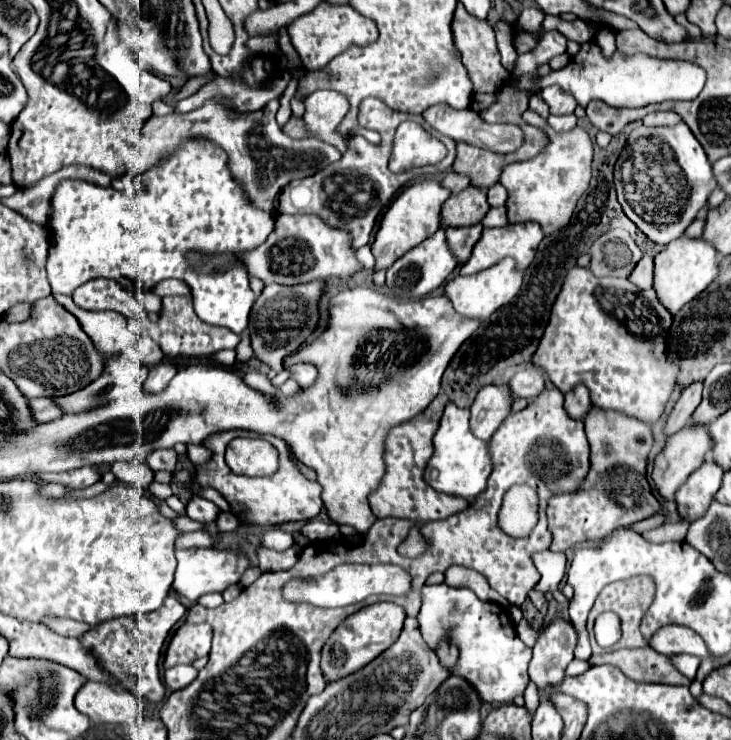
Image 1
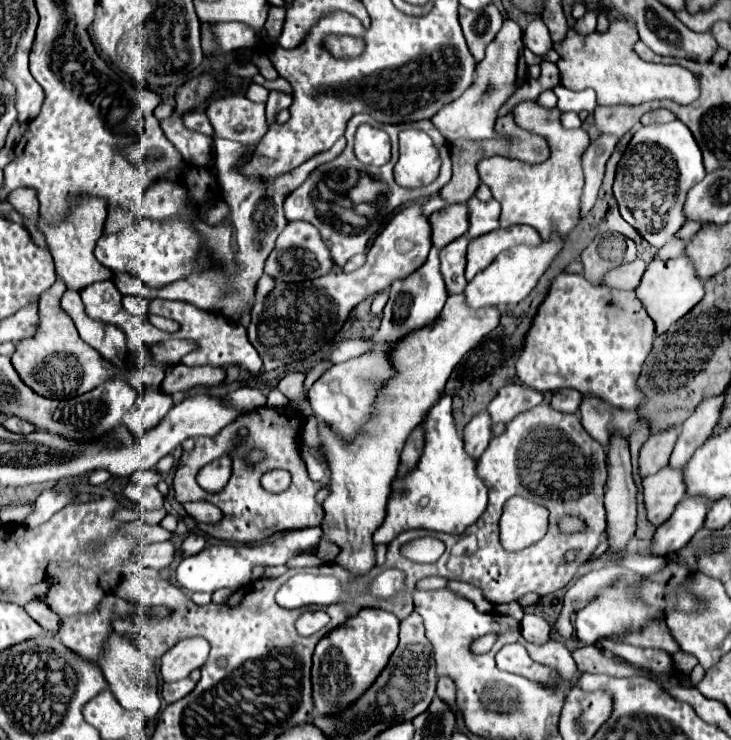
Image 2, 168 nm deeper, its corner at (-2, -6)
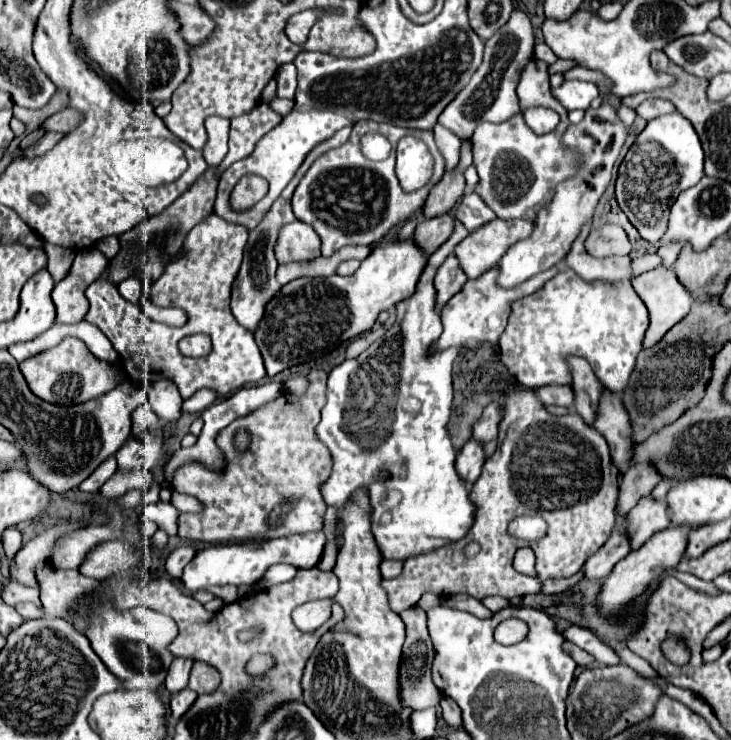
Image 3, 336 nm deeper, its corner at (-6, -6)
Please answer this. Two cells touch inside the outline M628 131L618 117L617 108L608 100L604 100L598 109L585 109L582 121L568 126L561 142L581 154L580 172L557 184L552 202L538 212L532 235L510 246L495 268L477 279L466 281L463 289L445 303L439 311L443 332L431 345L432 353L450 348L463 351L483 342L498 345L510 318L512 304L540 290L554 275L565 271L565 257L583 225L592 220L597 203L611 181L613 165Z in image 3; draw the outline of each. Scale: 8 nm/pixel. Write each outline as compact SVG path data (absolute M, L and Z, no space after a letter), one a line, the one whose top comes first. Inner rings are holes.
M604 100L598 109L585 109L582 121L568 126L564 136L561 136L561 142L581 154L580 172L557 184L552 202L538 212L532 235L510 246L503 258L500 258L499 264L495 265L496 284L499 287L518 287L541 271L564 263L572 243L580 234L583 225L592 220L597 203L611 181L613 165L629 135L628 131L629 128L626 128L618 117L617 108L608 100Z
M564 263L556 264L551 269L541 271L531 279L527 279L518 287L510 289L504 289L496 284L497 270L495 268L486 271L484 275L477 277L477 279L466 281L463 289L453 295L452 299L449 299L439 311L443 332L436 342L431 345L431 352L441 352L450 348L463 351L483 342L498 345L499 337L505 331L508 318L510 318L512 304L540 290L544 283L563 271L565 271Z

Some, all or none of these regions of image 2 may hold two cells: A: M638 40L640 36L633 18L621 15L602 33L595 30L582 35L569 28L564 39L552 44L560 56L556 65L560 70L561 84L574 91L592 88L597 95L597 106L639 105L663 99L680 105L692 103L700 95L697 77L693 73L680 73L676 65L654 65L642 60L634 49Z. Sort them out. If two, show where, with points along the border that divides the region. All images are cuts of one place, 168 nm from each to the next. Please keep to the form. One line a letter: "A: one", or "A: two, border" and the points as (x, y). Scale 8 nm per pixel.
A: one

